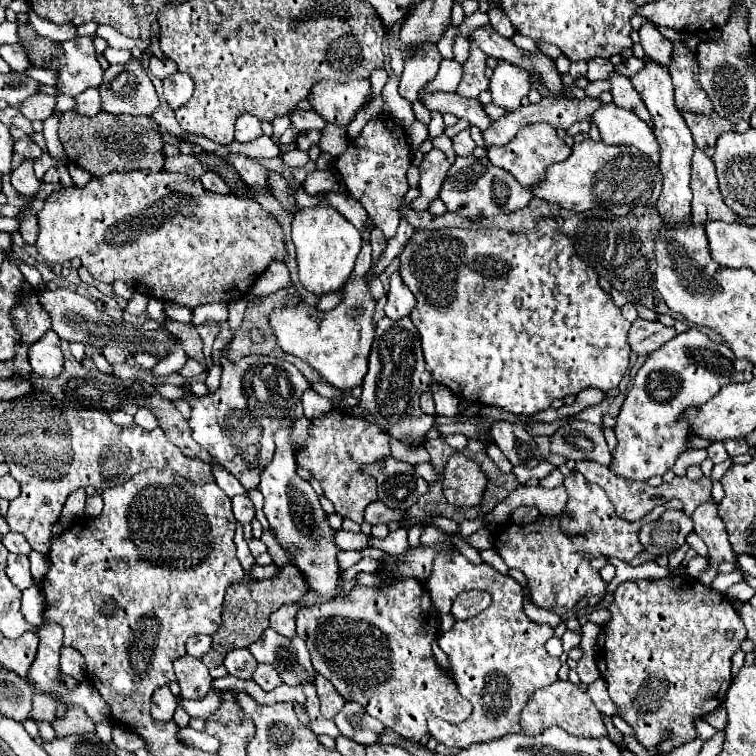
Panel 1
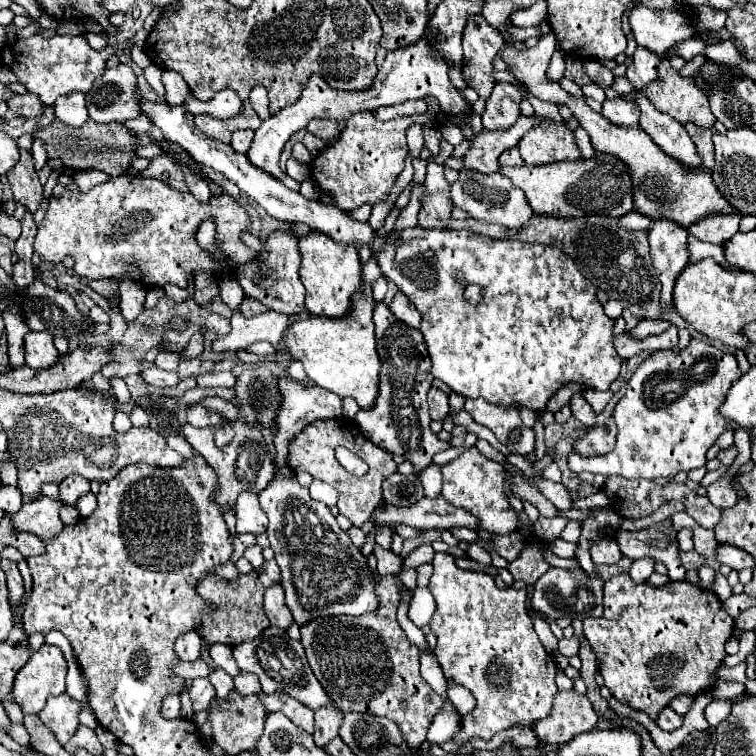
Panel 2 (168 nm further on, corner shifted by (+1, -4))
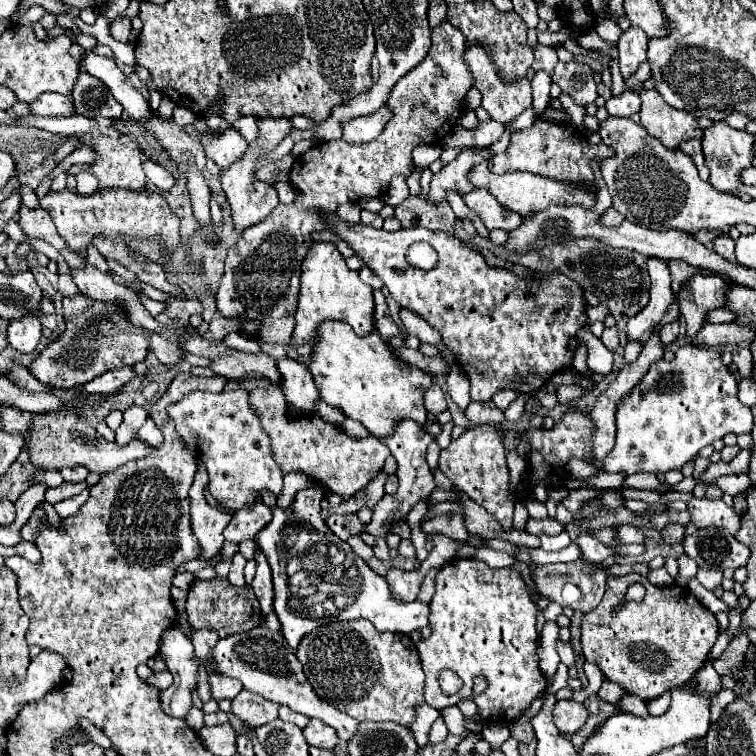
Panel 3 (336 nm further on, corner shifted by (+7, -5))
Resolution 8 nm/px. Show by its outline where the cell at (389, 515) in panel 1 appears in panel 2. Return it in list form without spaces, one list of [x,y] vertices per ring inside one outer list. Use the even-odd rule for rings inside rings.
[[[443,496],[437,498],[423,498],[409,508],[387,506],[381,504],[373,512],[375,524],[409,524],[415,528],[453,528],[453,526],[467,526],[471,530],[479,530],[479,522],[471,512],[463,508],[451,506]]]

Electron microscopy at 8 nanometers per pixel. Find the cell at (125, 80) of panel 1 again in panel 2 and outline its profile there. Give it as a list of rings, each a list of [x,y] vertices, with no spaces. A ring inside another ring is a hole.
[[[127,64],[103,70],[85,98],[89,118],[95,122],[125,122],[141,114],[137,80]]]

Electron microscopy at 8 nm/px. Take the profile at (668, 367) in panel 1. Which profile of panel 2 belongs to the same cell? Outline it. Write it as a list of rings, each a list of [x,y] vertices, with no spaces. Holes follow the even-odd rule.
[[[691,340],[691,344],[681,352],[653,352],[635,370],[627,384],[625,396],[613,410],[619,430],[615,450],[595,458],[571,454],[569,468],[573,472],[615,474],[629,480],[655,480],[659,476],[673,478],[673,474],[679,470],[689,472],[693,468],[705,466],[705,454],[721,436],[721,432],[727,428],[739,428],[731,426],[731,422],[719,414],[719,406],[725,402],[727,390],[739,378],[741,370],[735,356],[705,344],[705,340]]]

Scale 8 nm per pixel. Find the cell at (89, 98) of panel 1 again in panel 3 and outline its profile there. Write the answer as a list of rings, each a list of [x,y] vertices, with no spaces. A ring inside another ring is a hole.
[[[45,93],[45,95],[41,95],[41,99],[33,101],[31,109],[33,109],[35,115],[41,115],[41,117],[55,117],[55,115],[71,117],[71,115],[75,115],[71,95],[61,95],[61,93]]]

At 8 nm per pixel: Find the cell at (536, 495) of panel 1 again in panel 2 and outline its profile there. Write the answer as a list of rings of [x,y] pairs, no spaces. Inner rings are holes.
[[[601,492],[587,496],[585,500],[577,500],[573,498],[573,508],[581,508],[581,510],[589,510],[589,508],[611,508],[611,504],[607,502],[607,496]]]

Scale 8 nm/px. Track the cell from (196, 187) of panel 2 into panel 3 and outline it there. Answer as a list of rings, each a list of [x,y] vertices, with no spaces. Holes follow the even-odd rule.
[[[149,159],[145,161],[145,173],[147,173],[149,181],[153,185],[157,185],[161,191],[167,191],[167,189],[171,189],[175,185],[175,177],[167,169],[163,169],[161,165],[157,165],[157,163],[149,161]]]

